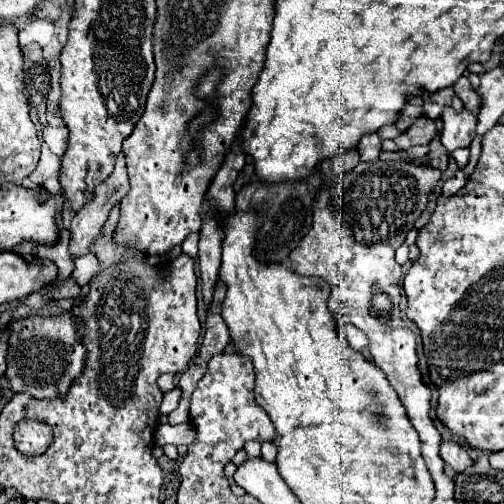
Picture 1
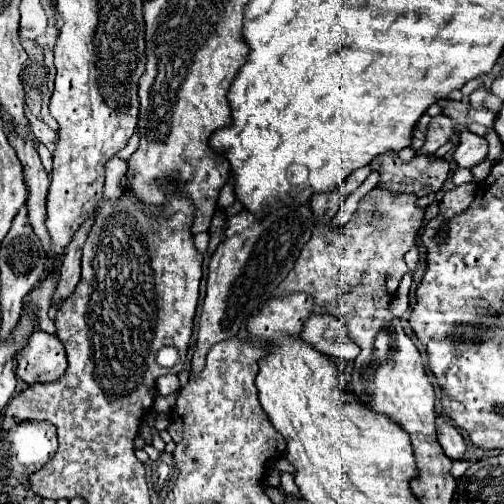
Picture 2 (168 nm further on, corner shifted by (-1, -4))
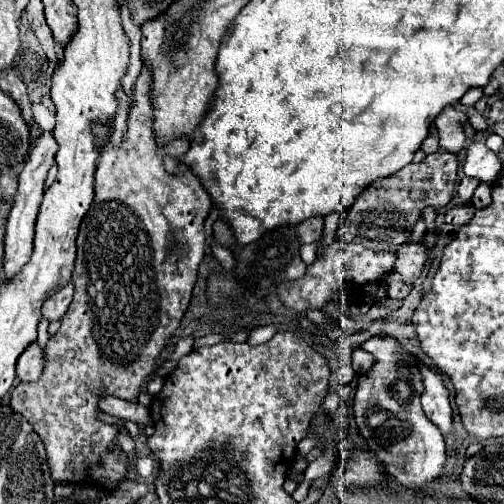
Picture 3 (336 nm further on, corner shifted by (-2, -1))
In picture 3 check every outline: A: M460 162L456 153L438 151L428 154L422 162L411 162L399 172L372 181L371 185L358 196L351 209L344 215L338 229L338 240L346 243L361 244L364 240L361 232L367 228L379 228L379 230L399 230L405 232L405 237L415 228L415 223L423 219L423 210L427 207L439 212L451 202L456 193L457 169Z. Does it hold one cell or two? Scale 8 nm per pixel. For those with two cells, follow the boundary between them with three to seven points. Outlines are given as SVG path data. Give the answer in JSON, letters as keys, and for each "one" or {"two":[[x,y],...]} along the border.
{"A":"one"}

